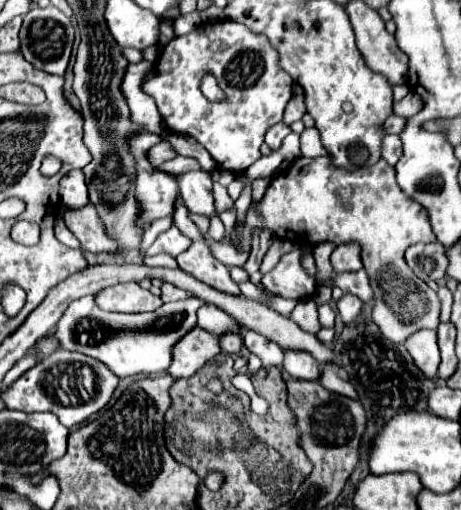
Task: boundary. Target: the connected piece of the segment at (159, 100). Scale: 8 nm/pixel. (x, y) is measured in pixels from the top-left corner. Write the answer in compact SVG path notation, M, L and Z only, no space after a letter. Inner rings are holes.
M222 20L216 24L206 22L206 24L200 24L194 32L170 40L164 46L156 66L144 76L144 82L142 82L142 90L148 96L152 96L158 106L164 126L170 132L188 134L194 140L198 140L210 152L216 164L232 172L234 176L240 176L250 164L254 164L262 156L260 146L264 142L264 134L272 124L282 120L284 108L292 98L290 86L292 86L292 78L284 70L280 70L278 52L270 46L268 38L262 34L254 34L246 26L232 20ZM198 74L214 74L218 80L218 86L228 94L228 100L218 104L208 102L200 92Z

